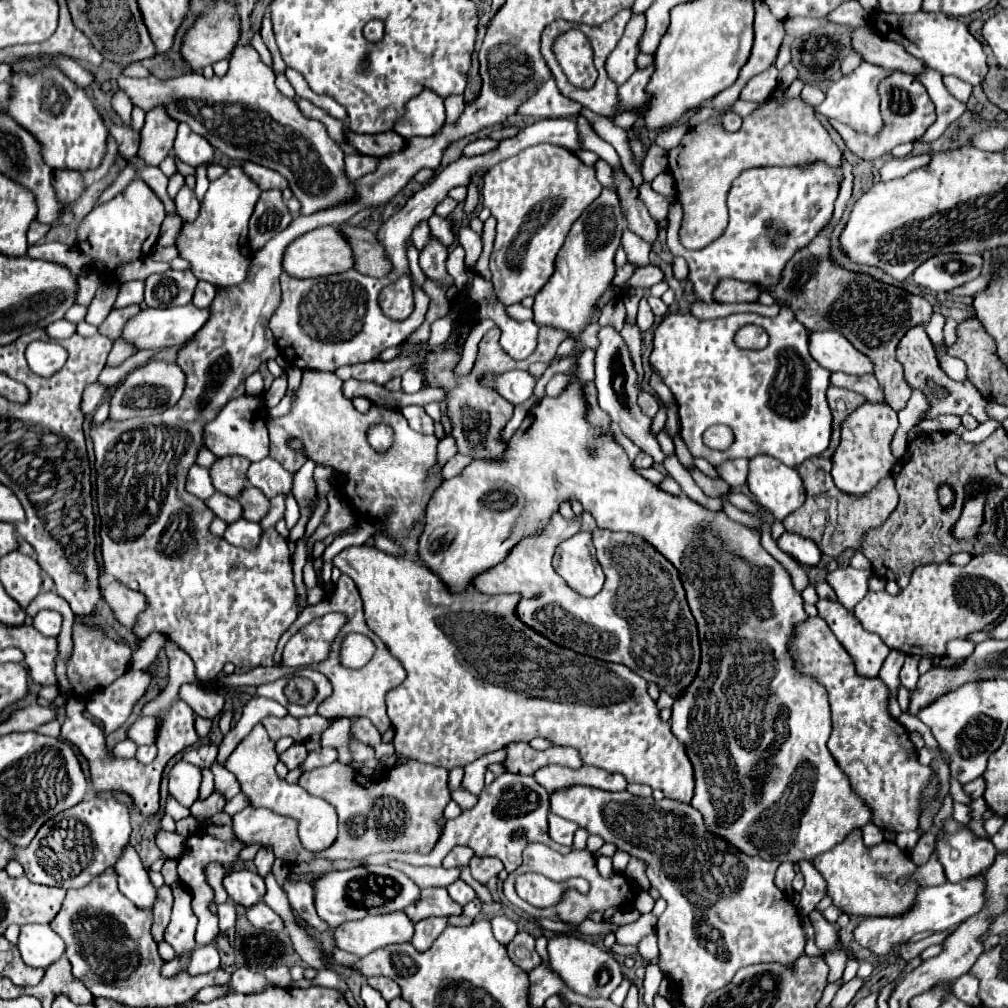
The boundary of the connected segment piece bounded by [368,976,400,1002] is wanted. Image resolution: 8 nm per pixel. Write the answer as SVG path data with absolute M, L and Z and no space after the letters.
M384 976L368 978L368 984L370 984L372 988L376 988L386 1002L390 1002L390 1000L396 998L396 996L400 996L400 986L398 986L394 980L388 980L388 978L384 978Z

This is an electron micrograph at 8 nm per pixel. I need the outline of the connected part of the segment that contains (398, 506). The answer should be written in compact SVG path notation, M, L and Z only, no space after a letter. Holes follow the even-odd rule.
M303 371L302 384L290 412L266 420L270 436L268 456L278 460L290 474L298 472L306 460L314 460L316 466L332 468L342 476L338 490L350 500L348 504L368 518L388 514L388 538L402 544L406 552L416 554L416 540L420 536L418 520L424 516L426 502L440 484L440 474L428 478L428 470L436 462L436 436L416 434L396 410L370 406L370 410L362 414L354 408L352 400L342 394L343 382L334 372ZM376 424L386 424L394 432L394 442L386 452L376 452L368 444L368 430ZM292 438L298 438L304 448L294 450L290 446Z

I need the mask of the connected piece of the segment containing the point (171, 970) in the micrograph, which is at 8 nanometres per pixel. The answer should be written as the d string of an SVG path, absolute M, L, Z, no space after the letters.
M191 956L188 958L183 958L180 960L173 959L163 964L161 968L161 974L163 977L170 977L176 974L177 972L187 968Z

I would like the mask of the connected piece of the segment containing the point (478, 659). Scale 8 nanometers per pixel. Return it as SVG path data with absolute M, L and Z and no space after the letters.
M350 546L336 554L333 563L334 568L356 582L364 600L368 628L406 670L406 680L386 696L388 718L396 728L396 754L452 770L496 752L508 742L530 742L540 736L554 744L576 748L588 766L620 772L628 782L650 784L660 788L664 796L680 802L692 800L692 764L684 746L672 736L670 724L660 720L656 702L646 692L648 684L624 664L610 664L578 654L526 626L516 612L520 594L488 596L478 590L450 594L440 578L422 564L394 558L368 546Z

